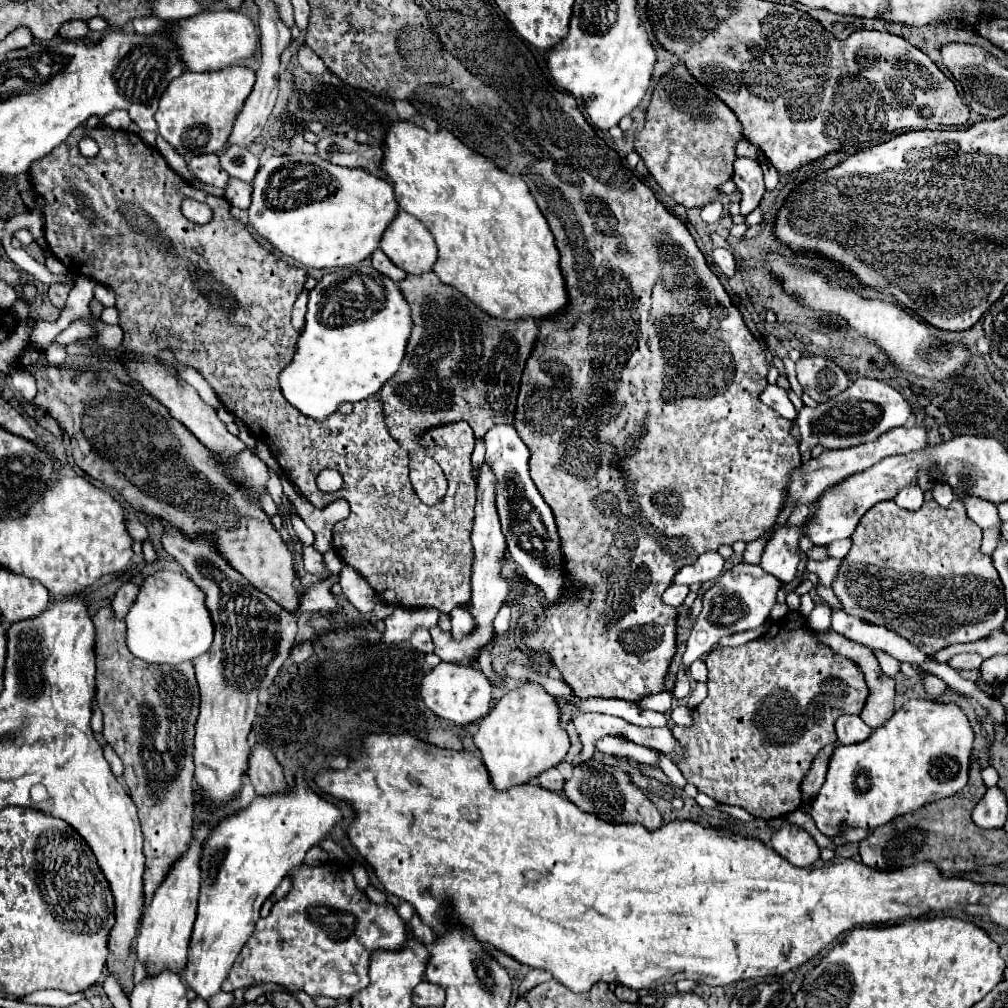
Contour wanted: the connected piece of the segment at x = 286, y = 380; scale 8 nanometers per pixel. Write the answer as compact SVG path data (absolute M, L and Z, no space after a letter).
M367 262L359 266L327 272L309 292L303 332L297 338L293 360L279 372L279 386L285 400L315 422L327 420L343 402L359 402L381 390L381 386L399 370L407 340L411 336L411 308L397 284L379 274Z

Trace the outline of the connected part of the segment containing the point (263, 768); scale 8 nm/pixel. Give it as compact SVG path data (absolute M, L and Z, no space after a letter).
M263 744L255 746L255 752L249 760L247 776L259 796L271 796L271 794L289 790L283 776L283 768L279 766L271 750Z

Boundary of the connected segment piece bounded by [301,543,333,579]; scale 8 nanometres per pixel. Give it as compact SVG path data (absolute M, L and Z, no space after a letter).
M301 543L303 549L303 563L306 571L318 575L323 579L330 578L333 574L326 568L322 554L312 545Z

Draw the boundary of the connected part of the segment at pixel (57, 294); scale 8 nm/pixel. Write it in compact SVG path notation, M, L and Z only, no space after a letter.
M75 278L71 280L71 284L67 284L67 286L61 286L61 284L55 284L55 286L51 286L49 288L49 300L51 300L51 304L53 306L57 306L59 310L63 310L63 306L65 306L65 302L67 302L67 294L69 294L69 290L71 290L71 286L73 286L73 282L75 282Z

